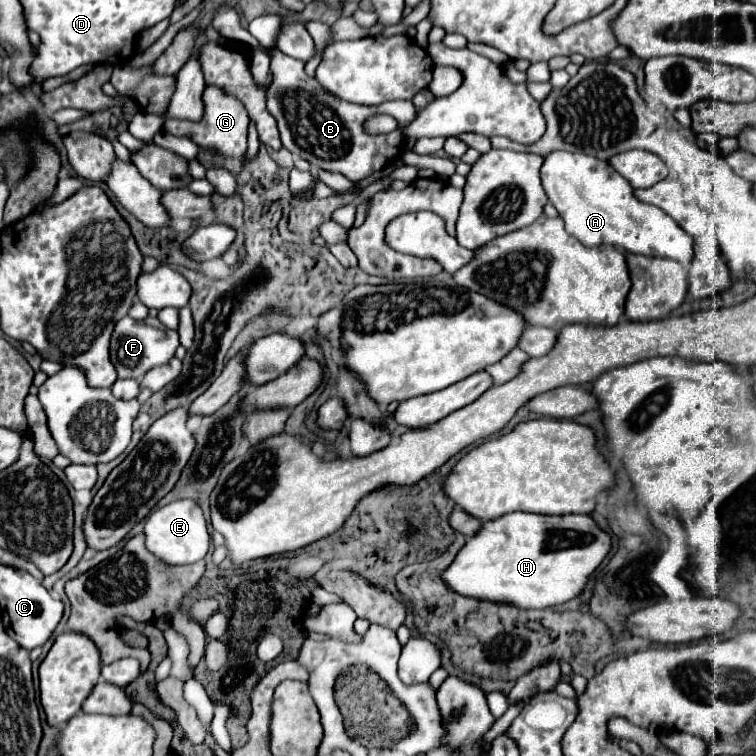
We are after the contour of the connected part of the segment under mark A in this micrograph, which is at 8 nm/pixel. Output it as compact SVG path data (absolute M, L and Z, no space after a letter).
M555 151L545 157L541 167L541 181L549 201L565 221L567 233L581 239L587 247L613 245L621 253L635 253L645 257L675 259L683 265L691 263L693 237L687 235L669 215L659 207L641 203L627 179L623 179L607 161L593 159L581 153Z

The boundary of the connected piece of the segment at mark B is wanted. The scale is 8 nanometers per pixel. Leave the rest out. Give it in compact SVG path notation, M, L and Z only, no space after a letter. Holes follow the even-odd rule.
M265 49L271 55L271 85L267 89L267 107L275 117L281 133L283 147L301 159L309 161L313 167L341 173L349 181L359 183L361 179L371 177L381 171L397 157L401 157L405 147L405 127L417 117L417 109L411 101L387 101L381 105L355 105L335 95L327 93L315 79L307 77L301 61L283 55L275 49ZM383 111L393 115L399 127L393 133L371 137L361 129L361 123L373 113Z

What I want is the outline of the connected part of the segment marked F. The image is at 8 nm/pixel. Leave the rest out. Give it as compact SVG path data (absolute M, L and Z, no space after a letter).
M125 317L117 321L113 337L111 337L111 363L117 369L117 375L121 379L133 377L133 379L143 379L143 375L159 365L165 365L173 359L175 349L179 347L179 335L173 329L167 327L155 327L145 321L133 321L131 317Z

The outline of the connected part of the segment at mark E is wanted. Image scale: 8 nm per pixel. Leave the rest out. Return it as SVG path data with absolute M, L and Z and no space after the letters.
M191 499L173 501L169 505L153 511L145 523L143 535L145 535L147 551L155 559L159 559L167 565L189 565L189 563L201 561L209 549L209 533L207 533L205 517L201 513L199 505L193 503Z

